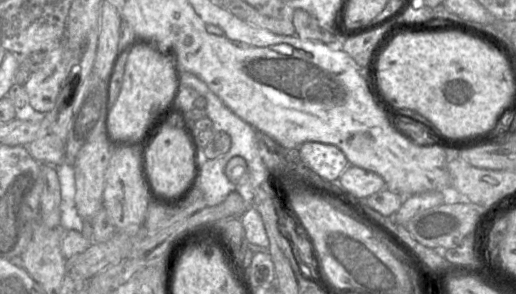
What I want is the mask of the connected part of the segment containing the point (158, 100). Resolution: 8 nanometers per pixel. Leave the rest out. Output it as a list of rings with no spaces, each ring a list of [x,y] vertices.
[[[137,46],[128,55],[117,100],[111,106],[107,127],[117,143],[141,143],[160,115],[174,102],[176,86],[171,62],[148,47]]]

